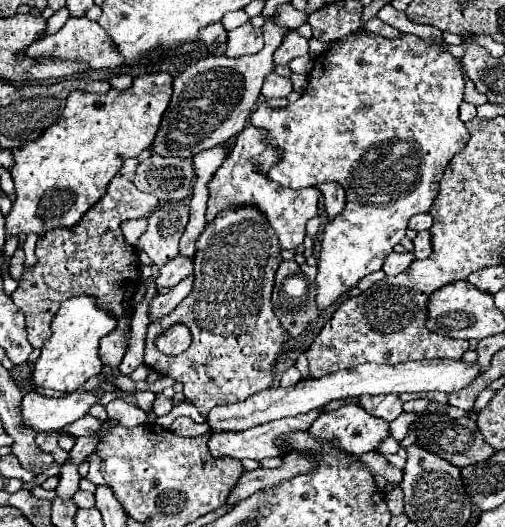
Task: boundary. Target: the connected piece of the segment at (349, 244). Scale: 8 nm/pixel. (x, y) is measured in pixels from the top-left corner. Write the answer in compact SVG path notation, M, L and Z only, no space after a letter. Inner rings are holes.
M355 33L355 35L347 35L341 45L337 43L337 49L331 53L321 53L315 59L315 65L309 73L309 85L305 87L303 95L295 101L289 103L285 109L271 109L267 103L261 103L253 113L251 113L251 125L267 129L269 133L269 141L283 153L279 165L269 169L269 177L281 185L281 187L291 187L291 189L303 189L303 187L315 187L323 181L339 181L347 193L347 205L343 209L341 215L337 215L333 221L329 221L323 229L323 239L321 239L321 253L319 253L319 273L317 273L317 305L319 309L325 309L327 305L331 305L339 295L347 293L351 287L357 285L357 281L373 271L379 271L383 267L385 257L393 251L393 247L397 243L401 243L401 239L405 237L407 231L407 221L411 215L417 213L427 213L439 193L439 181L443 177L443 171L447 167L447 163L451 161L451 157L455 153L459 153L461 149L465 149L467 141L469 141L469 131L463 125L463 121L459 119L459 105L463 103L463 75L461 69L457 65L457 61L453 59L451 53L443 51L439 45L435 43L425 43L415 35L401 35L399 39L385 39L381 35L375 33Z

